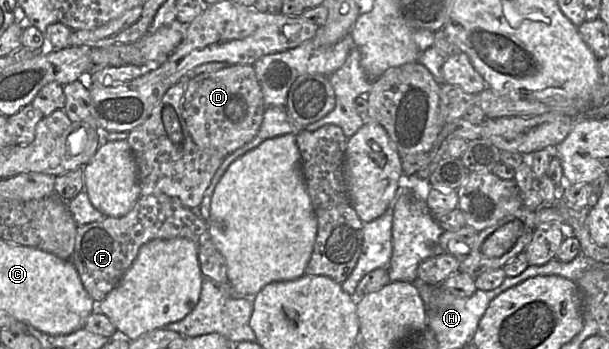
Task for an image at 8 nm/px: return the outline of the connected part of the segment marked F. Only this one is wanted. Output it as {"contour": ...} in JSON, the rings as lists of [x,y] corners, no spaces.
{"contour":[[[166,194],[140,196],[125,216],[105,217],[78,226],[71,262],[85,290],[95,302],[101,302],[130,268],[142,245],[153,239],[179,237],[198,244],[200,236],[207,230],[207,220],[194,215],[179,198]]]}

